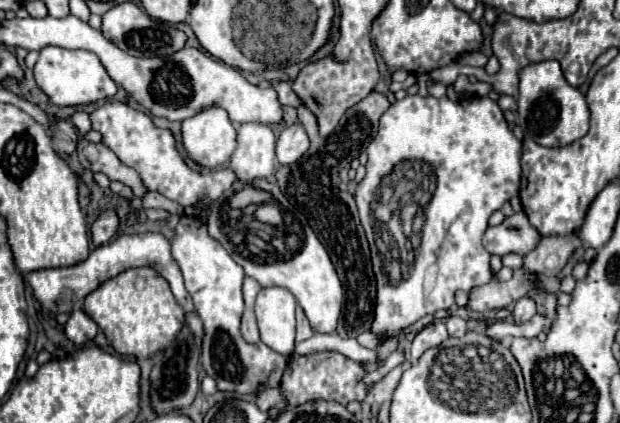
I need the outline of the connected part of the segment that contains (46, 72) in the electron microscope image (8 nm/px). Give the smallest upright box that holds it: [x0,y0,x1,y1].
[34,47,118,107]

